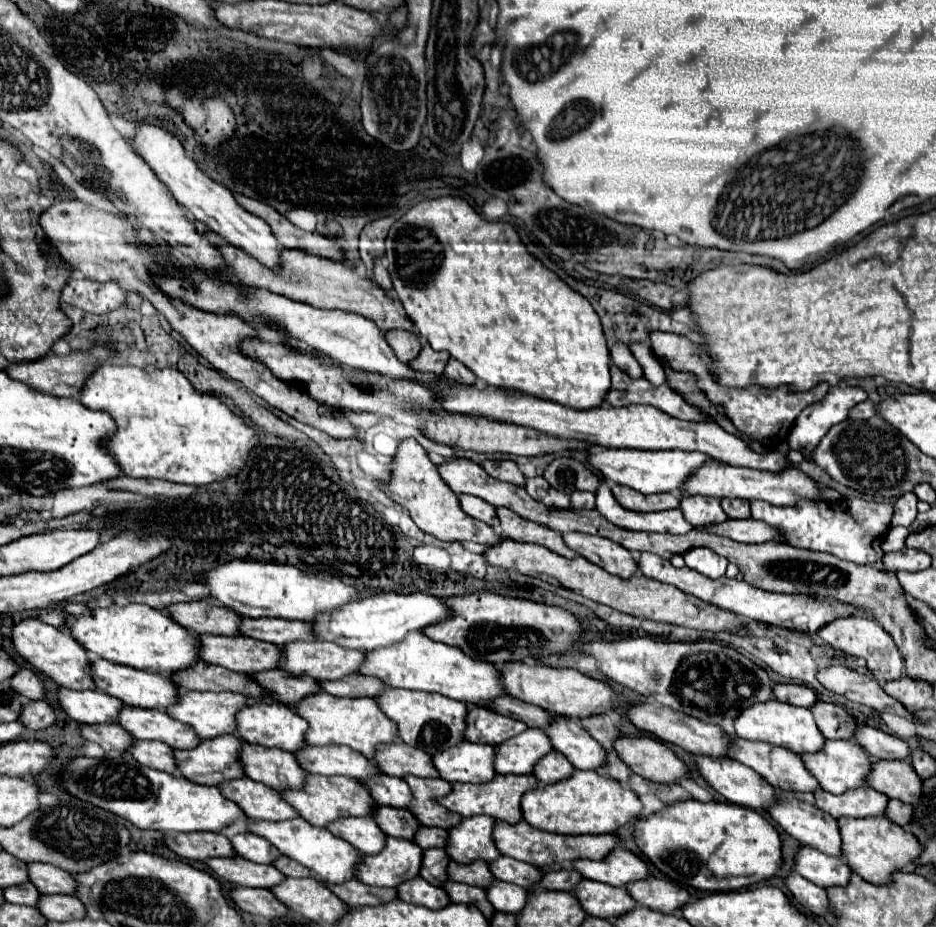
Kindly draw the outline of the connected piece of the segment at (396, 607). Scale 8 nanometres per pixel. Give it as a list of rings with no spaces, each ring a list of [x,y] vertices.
[[[379,593],[367,599],[351,601],[339,611],[329,615],[319,615],[313,623],[317,641],[333,641],[347,649],[381,649],[403,641],[411,631],[423,631],[433,623],[441,623],[451,617],[451,609],[445,599],[427,593]]]

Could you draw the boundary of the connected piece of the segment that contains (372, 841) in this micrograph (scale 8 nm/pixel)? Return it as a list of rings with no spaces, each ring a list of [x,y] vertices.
[[[347,817],[347,819],[339,819],[327,825],[327,829],[349,841],[355,849],[359,849],[363,855],[373,855],[379,853],[385,847],[385,833],[381,833],[381,829],[377,829],[377,823],[373,821],[373,817]]]

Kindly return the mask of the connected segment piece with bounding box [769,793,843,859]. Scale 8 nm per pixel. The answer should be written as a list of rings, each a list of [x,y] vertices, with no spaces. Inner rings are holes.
[[[781,793],[777,803],[769,807],[769,813],[781,829],[785,829],[803,845],[843,859],[839,825],[835,817],[829,817],[829,813],[785,793]]]

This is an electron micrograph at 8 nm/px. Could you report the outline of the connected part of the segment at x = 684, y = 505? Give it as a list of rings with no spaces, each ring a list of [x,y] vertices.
[[[703,495],[683,497],[681,499],[681,511],[693,527],[697,527],[697,525],[701,527],[701,525],[709,525],[709,523],[721,523],[727,519],[727,515],[723,513],[723,509],[719,505],[719,499],[715,499],[715,497],[703,497]]]

